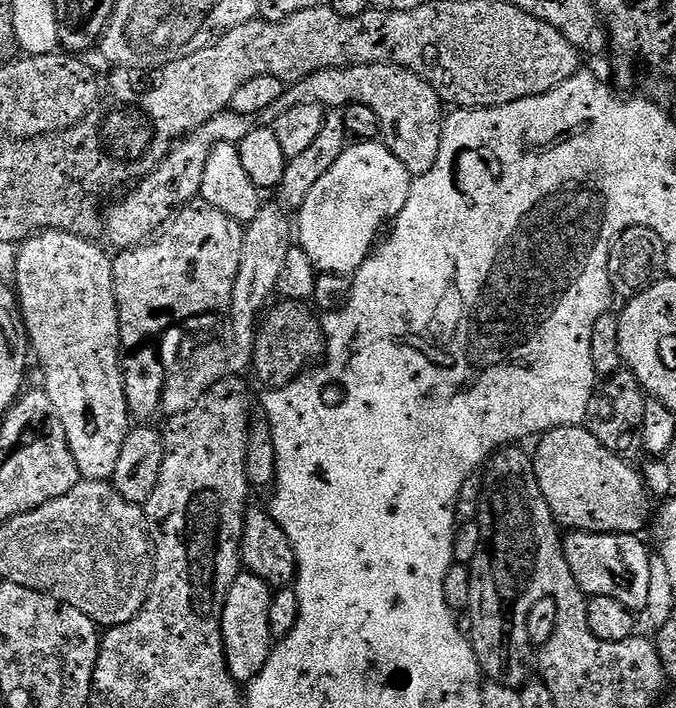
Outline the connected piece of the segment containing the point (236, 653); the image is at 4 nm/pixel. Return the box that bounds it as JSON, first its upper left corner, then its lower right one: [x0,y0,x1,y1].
[222,571,274,682]

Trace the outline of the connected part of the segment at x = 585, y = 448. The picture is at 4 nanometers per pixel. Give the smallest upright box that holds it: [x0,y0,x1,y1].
[534,426,646,534]

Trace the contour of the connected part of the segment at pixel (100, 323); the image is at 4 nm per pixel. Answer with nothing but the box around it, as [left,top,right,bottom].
[14,227,121,386]

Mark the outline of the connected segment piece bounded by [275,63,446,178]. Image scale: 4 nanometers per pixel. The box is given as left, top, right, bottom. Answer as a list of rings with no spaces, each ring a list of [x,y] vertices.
[[[346,64],[342,68],[319,68],[317,72],[309,72],[301,76],[293,86],[285,87],[282,98],[278,98],[275,111],[287,112],[289,108],[297,108],[300,104],[318,104],[325,110],[343,110],[347,104],[370,106],[374,114],[378,114],[382,142],[406,166],[413,177],[425,176],[434,166],[440,149],[440,135],[444,132],[446,108],[432,86],[416,72],[401,68],[396,64]]]

